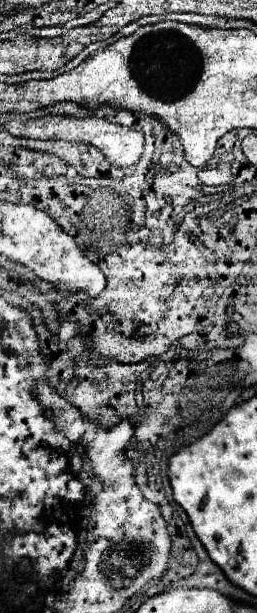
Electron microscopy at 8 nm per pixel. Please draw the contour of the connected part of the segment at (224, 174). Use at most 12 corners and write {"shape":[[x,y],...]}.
{"shape":[[231,153],[219,155],[217,167],[199,169],[205,185],[231,181]]}

